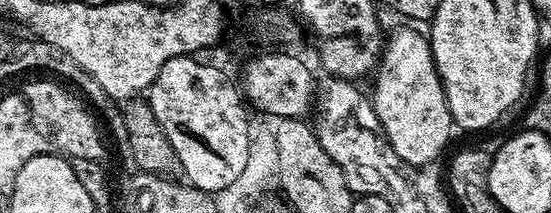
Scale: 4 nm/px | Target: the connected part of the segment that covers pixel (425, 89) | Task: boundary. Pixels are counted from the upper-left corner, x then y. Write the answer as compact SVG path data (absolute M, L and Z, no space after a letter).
M403 25L400 31L386 36L382 54L373 71L375 95L373 104L376 116L387 135L397 157L408 166L418 169L427 162L440 158L451 139L453 124L443 92L443 82L433 61L431 40L426 34L414 31L414 26Z

